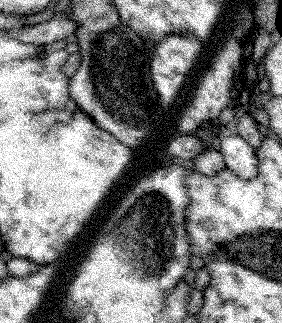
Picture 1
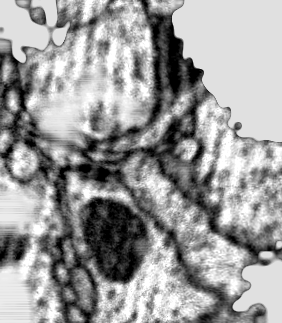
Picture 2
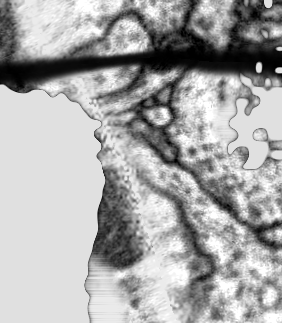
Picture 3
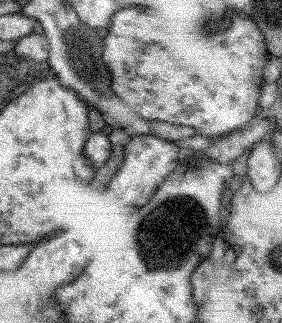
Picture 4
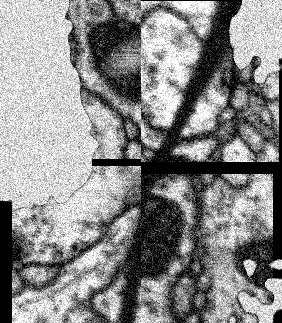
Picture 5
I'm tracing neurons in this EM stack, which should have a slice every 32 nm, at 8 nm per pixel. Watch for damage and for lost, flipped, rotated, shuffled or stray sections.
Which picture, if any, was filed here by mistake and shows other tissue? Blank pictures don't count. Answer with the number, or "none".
none

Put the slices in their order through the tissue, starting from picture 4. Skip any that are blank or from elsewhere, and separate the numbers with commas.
4, 2, 5, 3, 1

